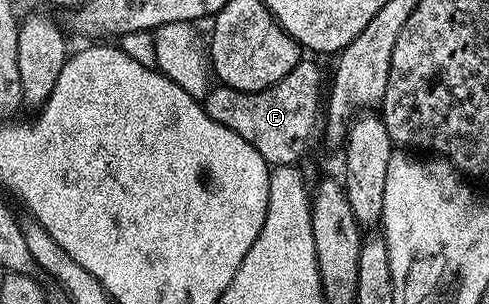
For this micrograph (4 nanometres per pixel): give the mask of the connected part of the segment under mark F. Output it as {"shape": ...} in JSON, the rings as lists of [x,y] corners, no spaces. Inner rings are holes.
{"shape":[[[301,60],[289,76],[256,94],[222,84],[212,85],[205,97],[205,109],[217,124],[237,132],[241,140],[249,140],[249,144],[253,144],[272,167],[290,166],[304,157],[307,141],[315,130],[315,117],[321,114],[319,70],[313,63]]]}

